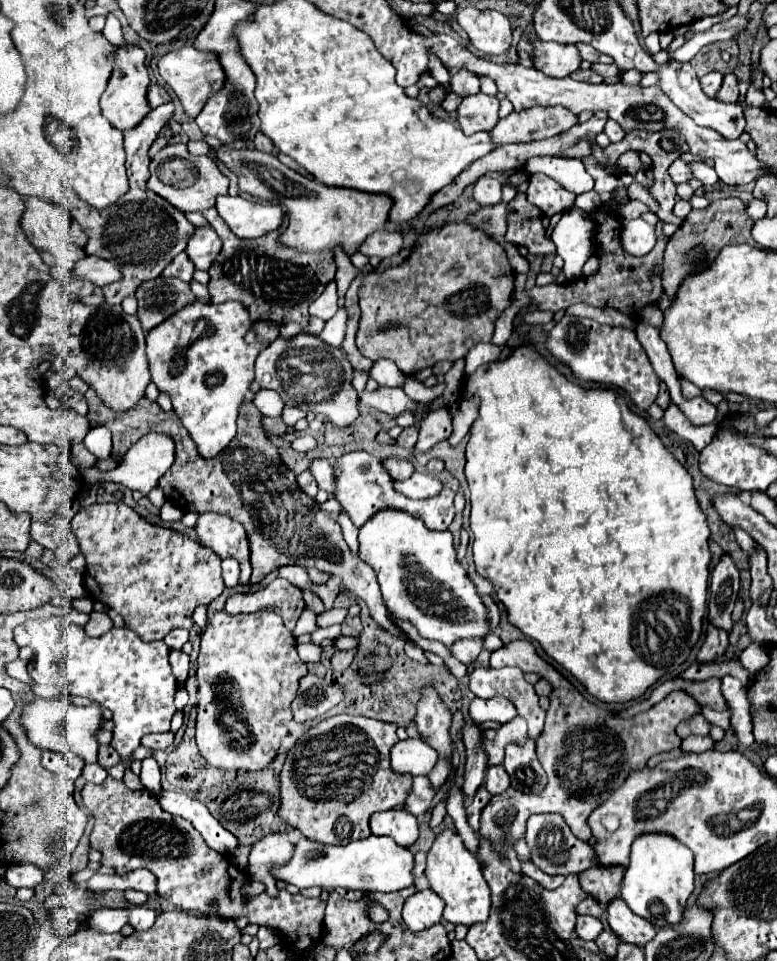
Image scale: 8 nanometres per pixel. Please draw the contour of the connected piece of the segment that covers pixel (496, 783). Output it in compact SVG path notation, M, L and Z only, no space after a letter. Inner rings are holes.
M488 766L486 768L486 790L490 794L500 794L510 786L510 776L502 766Z

